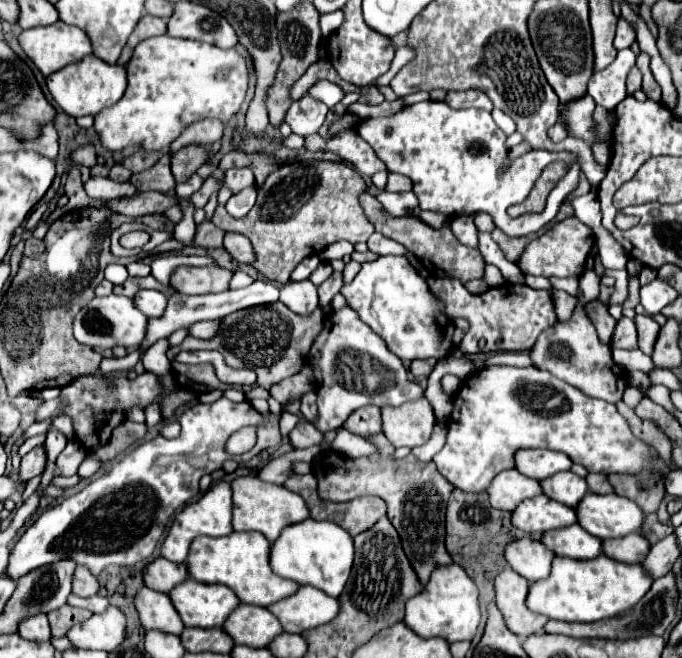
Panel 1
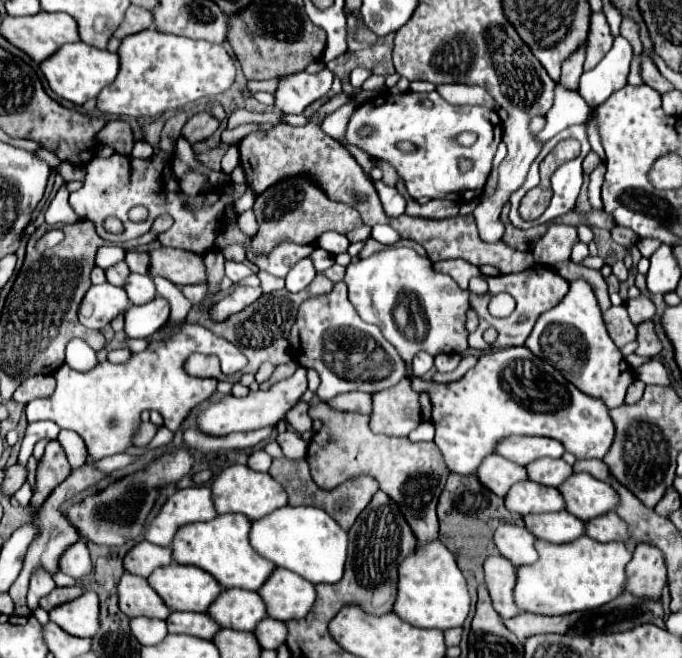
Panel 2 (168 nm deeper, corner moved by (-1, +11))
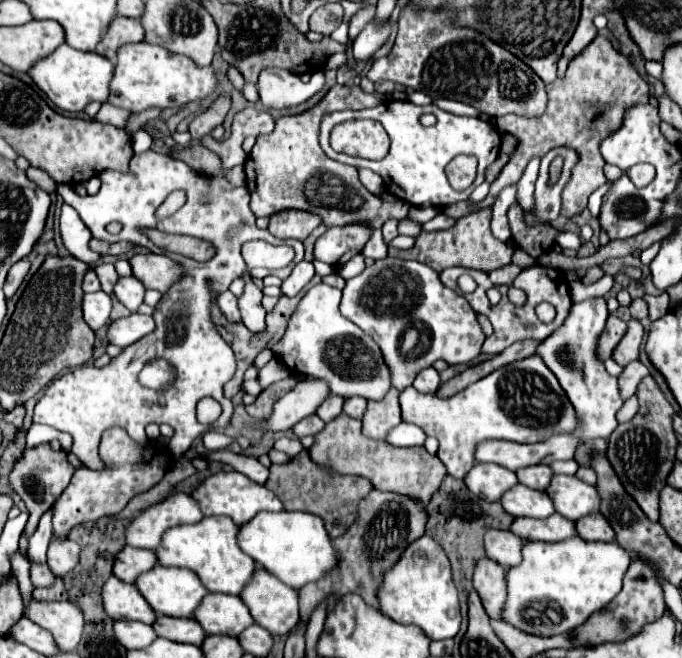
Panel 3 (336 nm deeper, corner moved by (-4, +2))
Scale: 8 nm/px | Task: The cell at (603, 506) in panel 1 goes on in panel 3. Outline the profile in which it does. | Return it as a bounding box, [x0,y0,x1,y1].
[546,474,600,520]

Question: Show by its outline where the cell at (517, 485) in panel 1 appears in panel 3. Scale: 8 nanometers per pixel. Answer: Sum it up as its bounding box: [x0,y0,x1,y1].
[464,464,518,502]

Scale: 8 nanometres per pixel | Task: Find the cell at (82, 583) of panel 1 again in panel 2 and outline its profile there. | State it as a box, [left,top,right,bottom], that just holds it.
[61,539,93,579]

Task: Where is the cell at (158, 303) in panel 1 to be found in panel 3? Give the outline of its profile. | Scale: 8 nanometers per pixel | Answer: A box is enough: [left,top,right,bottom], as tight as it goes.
[114,276,144,312]

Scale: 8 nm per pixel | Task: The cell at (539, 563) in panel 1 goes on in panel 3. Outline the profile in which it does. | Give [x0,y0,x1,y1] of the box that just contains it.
[484,530,524,568]

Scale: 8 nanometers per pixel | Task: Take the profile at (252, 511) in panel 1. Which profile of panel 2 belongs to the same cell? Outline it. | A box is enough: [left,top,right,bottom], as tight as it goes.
[211,465,287,521]

